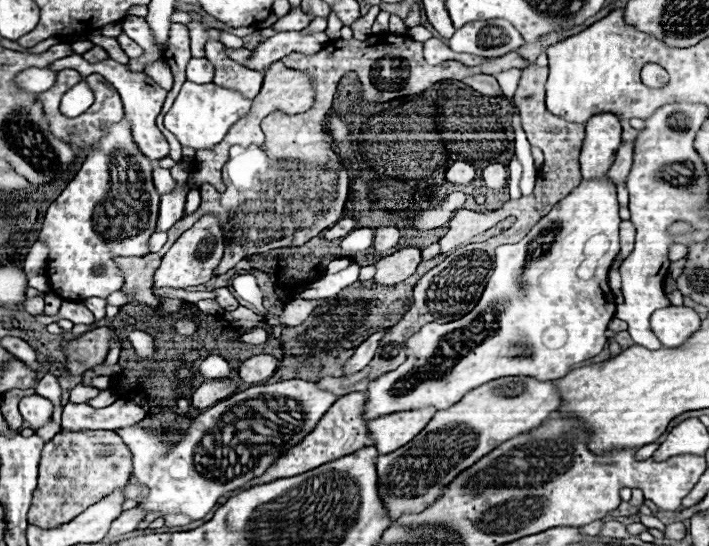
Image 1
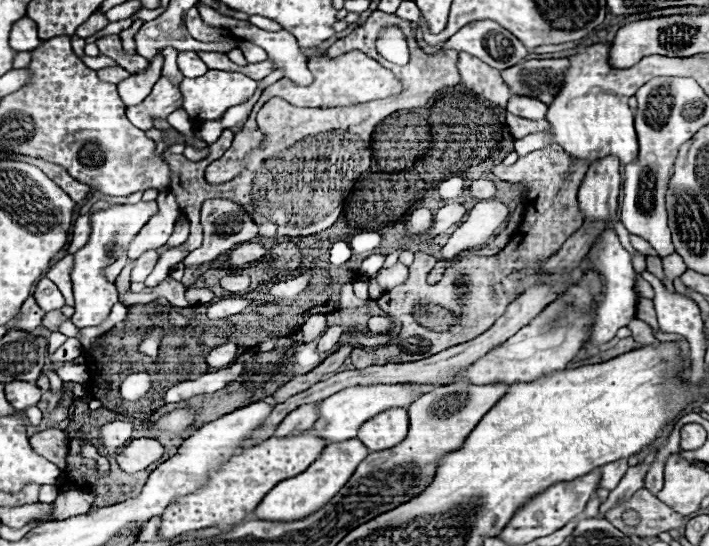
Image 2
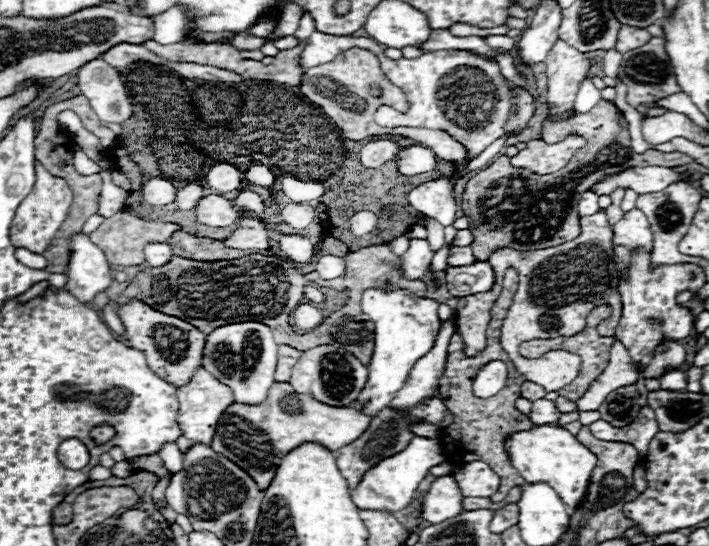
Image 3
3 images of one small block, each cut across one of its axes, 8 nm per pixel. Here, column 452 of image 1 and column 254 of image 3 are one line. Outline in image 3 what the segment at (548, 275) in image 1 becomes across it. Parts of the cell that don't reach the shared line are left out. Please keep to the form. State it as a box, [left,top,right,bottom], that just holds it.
[202,322,278,404]

